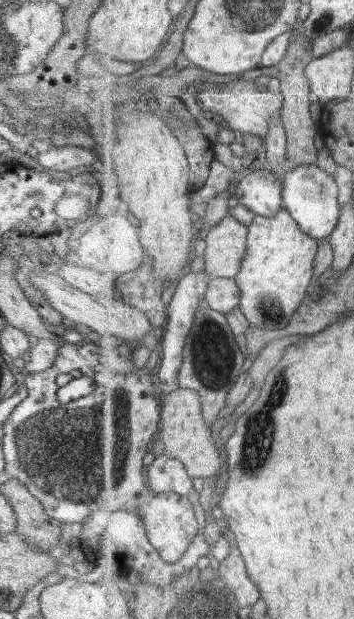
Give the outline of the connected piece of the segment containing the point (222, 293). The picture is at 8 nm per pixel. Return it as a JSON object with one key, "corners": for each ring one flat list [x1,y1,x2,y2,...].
{"corners":[[217,277,211,282,207,300,211,307,228,315,242,308,243,290,237,278]]}

